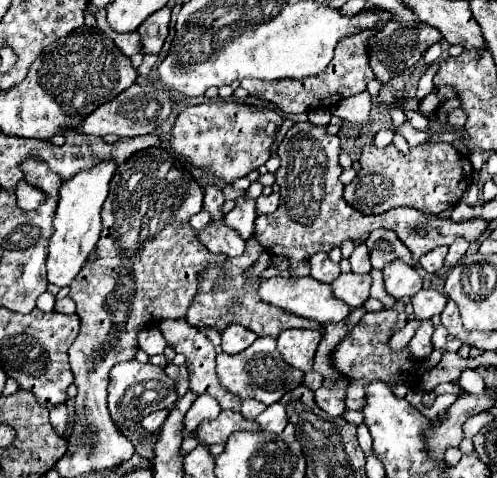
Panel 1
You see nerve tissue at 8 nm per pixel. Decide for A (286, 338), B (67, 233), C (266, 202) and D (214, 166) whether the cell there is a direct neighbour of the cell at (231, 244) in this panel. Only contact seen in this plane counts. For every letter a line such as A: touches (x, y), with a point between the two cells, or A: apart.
A: apart
B: apart
C: apart
D: apart

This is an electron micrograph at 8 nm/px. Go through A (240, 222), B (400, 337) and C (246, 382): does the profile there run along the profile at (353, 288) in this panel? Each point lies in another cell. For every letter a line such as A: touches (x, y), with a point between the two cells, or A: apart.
A: apart
B: apart
C: apart

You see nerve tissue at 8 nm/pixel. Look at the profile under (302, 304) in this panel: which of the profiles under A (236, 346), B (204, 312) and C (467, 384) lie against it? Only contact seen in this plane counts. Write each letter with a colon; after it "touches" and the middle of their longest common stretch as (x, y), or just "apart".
A: apart
B: touches (284, 309)
C: apart

